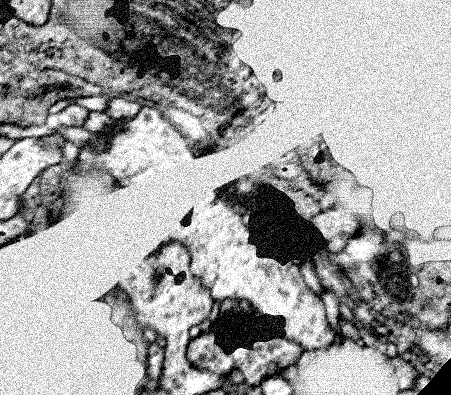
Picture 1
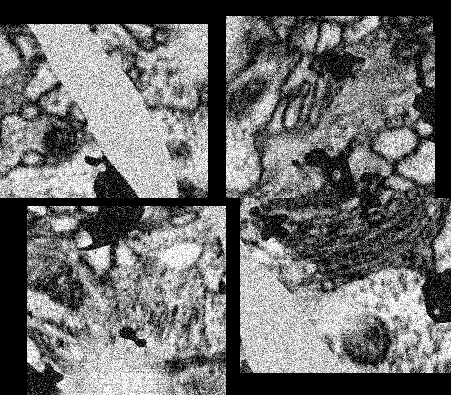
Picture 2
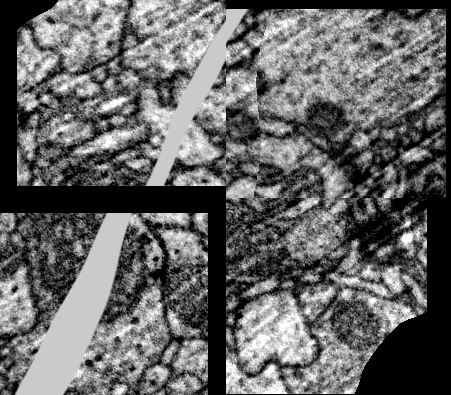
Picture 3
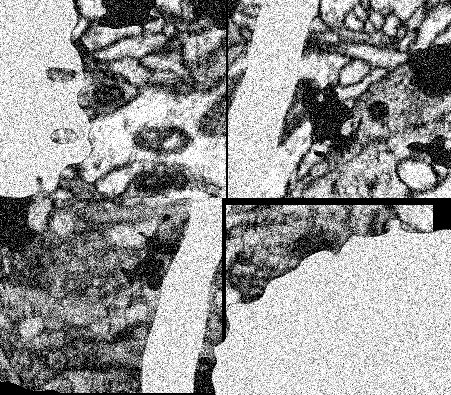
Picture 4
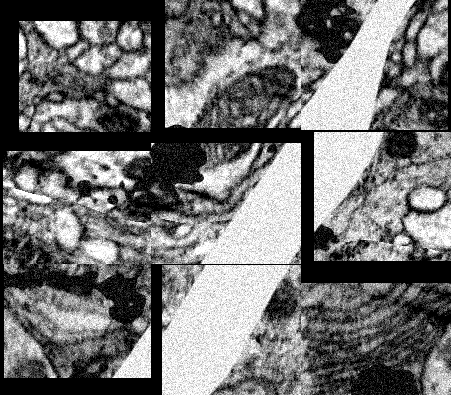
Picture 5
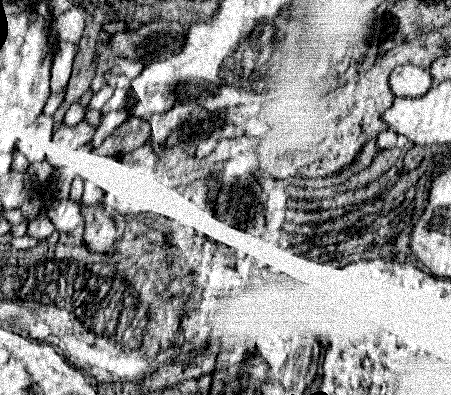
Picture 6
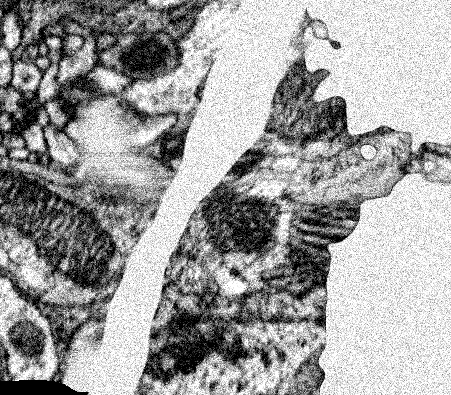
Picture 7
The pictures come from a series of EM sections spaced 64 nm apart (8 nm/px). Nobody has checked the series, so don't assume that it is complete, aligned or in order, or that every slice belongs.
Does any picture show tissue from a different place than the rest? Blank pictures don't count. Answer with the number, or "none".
3

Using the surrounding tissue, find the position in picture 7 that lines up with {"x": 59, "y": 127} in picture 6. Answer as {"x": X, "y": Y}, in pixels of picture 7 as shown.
{"x": 17, "y": 66}

